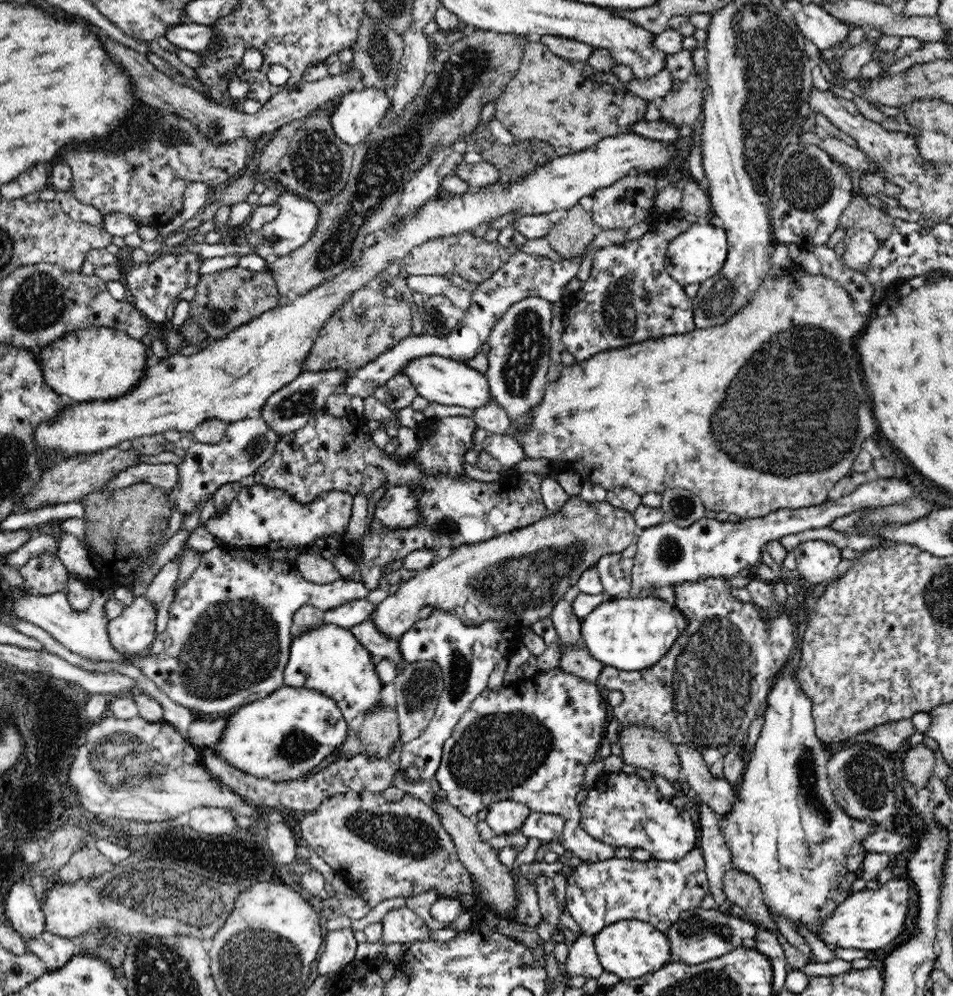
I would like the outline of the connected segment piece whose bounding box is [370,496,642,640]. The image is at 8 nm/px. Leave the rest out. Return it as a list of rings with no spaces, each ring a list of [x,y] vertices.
[[[573,496],[566,501],[566,504],[562,506],[560,510],[545,516],[542,520],[538,520],[538,522],[534,522],[533,525],[525,526],[524,529],[514,530],[512,533],[502,534],[478,544],[462,545],[455,548],[448,557],[438,560],[428,568],[420,570],[415,577],[410,578],[406,582],[402,582],[400,586],[396,586],[390,595],[377,605],[376,611],[373,612],[370,622],[378,628],[379,632],[396,640],[408,632],[408,630],[410,630],[410,628],[417,622],[419,611],[422,608],[432,606],[433,609],[454,614],[455,617],[460,619],[460,621],[468,627],[479,626],[486,621],[500,621],[505,624],[519,624],[531,628],[532,625],[539,620],[551,617],[554,606],[557,606],[557,602],[564,598],[564,594],[566,594],[566,590],[568,590],[570,586],[576,586],[576,582],[578,582],[578,578],[580,578],[580,574],[582,574],[584,570],[592,568],[592,566],[597,564],[598,560],[602,558],[602,556],[606,556],[606,554],[614,554],[614,552],[622,552],[622,550],[626,550],[641,532],[642,529],[636,524],[633,513],[630,511],[610,506],[606,500],[598,500],[589,503],[586,499],[582,499],[582,497]]]

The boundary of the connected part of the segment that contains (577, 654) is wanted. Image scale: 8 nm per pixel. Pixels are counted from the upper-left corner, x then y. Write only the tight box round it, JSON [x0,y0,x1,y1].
[556,638,605,682]

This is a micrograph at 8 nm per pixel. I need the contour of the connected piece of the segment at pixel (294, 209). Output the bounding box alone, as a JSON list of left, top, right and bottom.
[238,189,321,260]

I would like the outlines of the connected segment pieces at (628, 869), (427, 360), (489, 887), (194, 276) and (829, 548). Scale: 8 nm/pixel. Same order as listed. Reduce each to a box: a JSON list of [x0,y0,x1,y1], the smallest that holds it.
[[566,846,710,937],[400,354,493,411],[430,794,517,922],[126,252,204,323],[793,540,842,584]]

